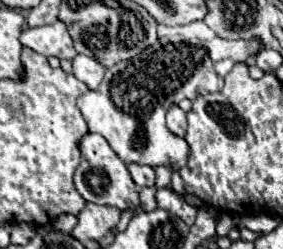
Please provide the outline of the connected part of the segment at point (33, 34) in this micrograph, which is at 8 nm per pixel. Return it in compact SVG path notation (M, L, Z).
M55 22L51 26L41 26L41 28L29 28L21 34L21 44L43 54L43 56L55 56L59 60L75 58L73 42L69 38L69 32L65 30L63 22Z

